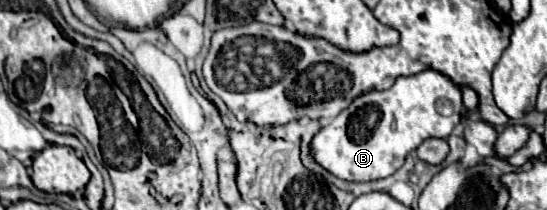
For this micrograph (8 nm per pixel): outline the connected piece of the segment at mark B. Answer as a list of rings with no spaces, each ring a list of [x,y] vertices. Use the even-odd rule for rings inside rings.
[[[424,70],[424,72],[418,72],[418,74],[408,76],[408,78],[398,78],[398,80],[394,82],[394,86],[388,88],[388,90],[372,90],[372,92],[368,92],[368,94],[358,96],[346,110],[342,110],[334,120],[330,120],[330,122],[312,138],[312,142],[310,142],[310,154],[312,154],[312,158],[316,160],[316,164],[320,164],[326,172],[334,174],[334,176],[340,178],[340,180],[348,180],[348,182],[372,182],[372,180],[380,180],[380,178],[392,176],[392,174],[404,164],[406,156],[408,156],[410,152],[414,152],[426,138],[448,138],[448,136],[452,134],[452,130],[456,128],[456,124],[460,122],[460,112],[462,112],[462,94],[460,94],[460,88],[454,86],[444,74],[434,72],[434,70]],[[436,104],[444,104],[444,114],[438,112]]]

